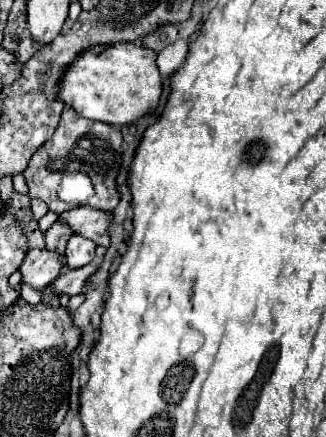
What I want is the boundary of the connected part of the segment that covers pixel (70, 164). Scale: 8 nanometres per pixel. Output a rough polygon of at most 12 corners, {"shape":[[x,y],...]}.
{"shape":[[65,108],[23,172],[29,198],[61,214],[65,172],[89,174],[93,208],[119,202],[119,128]]}

